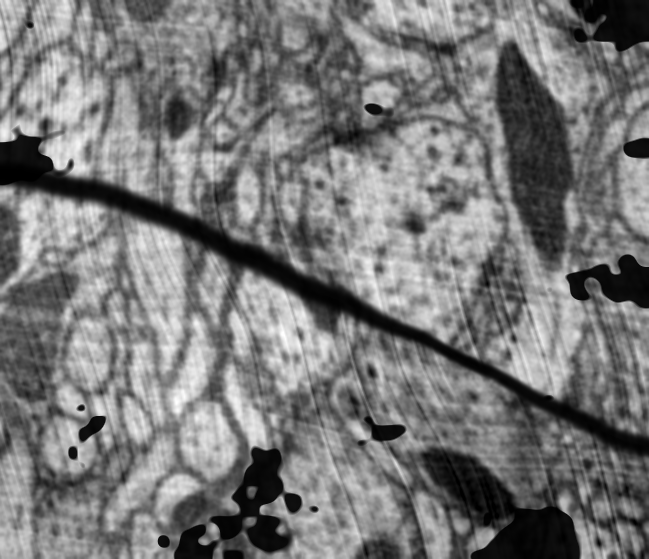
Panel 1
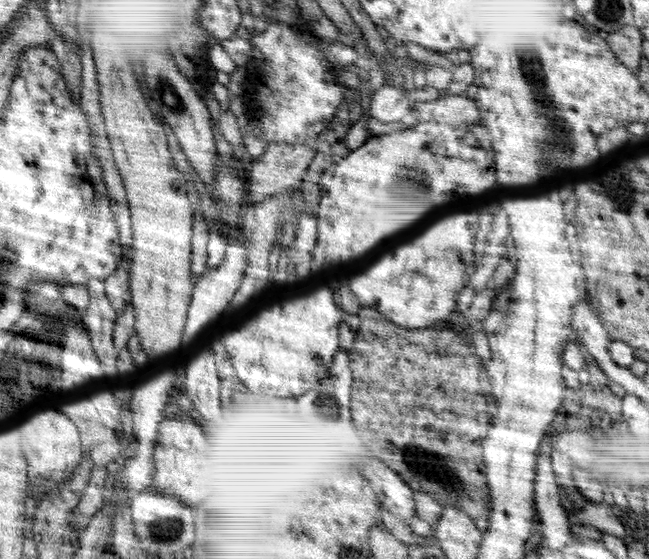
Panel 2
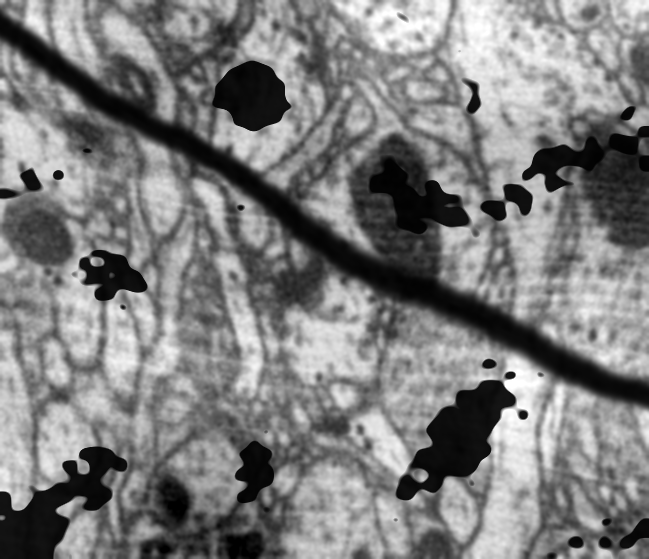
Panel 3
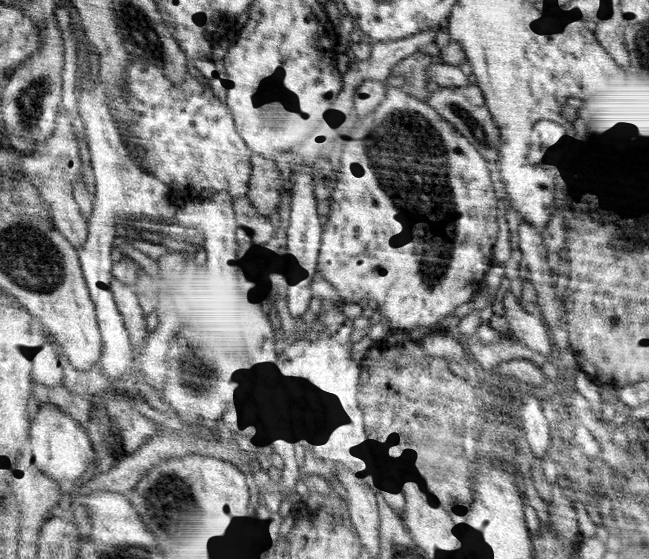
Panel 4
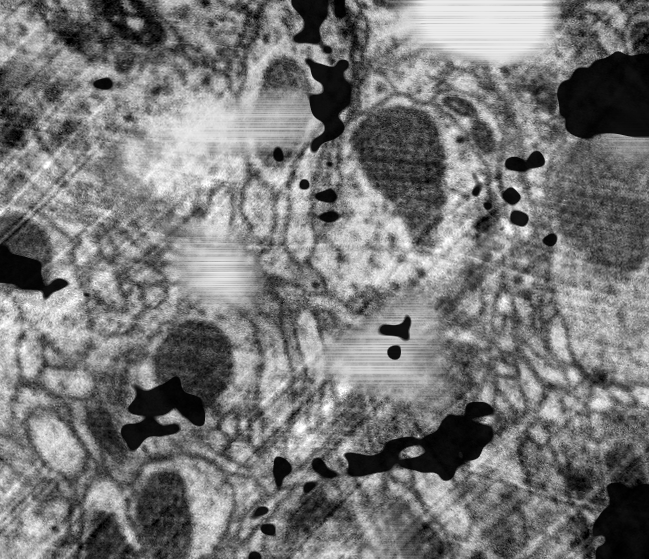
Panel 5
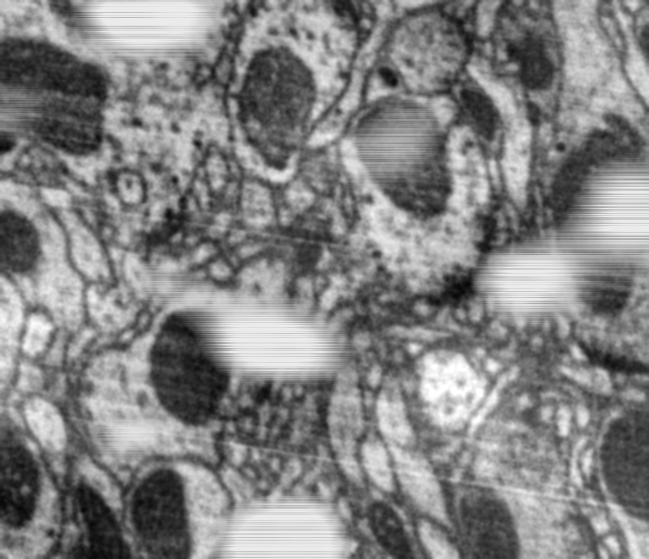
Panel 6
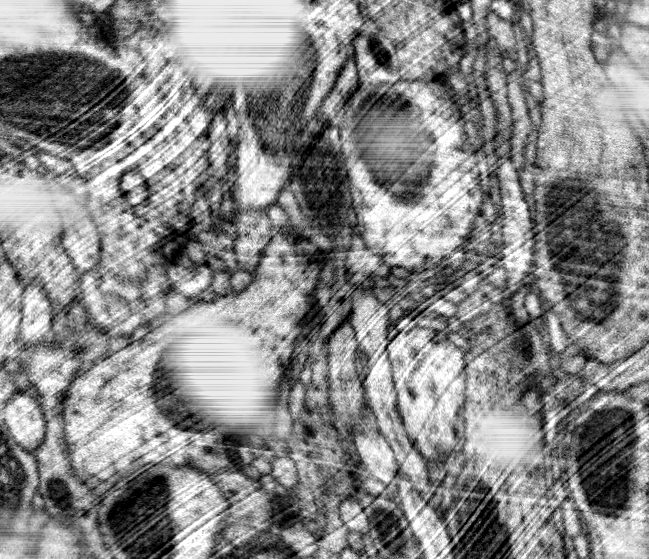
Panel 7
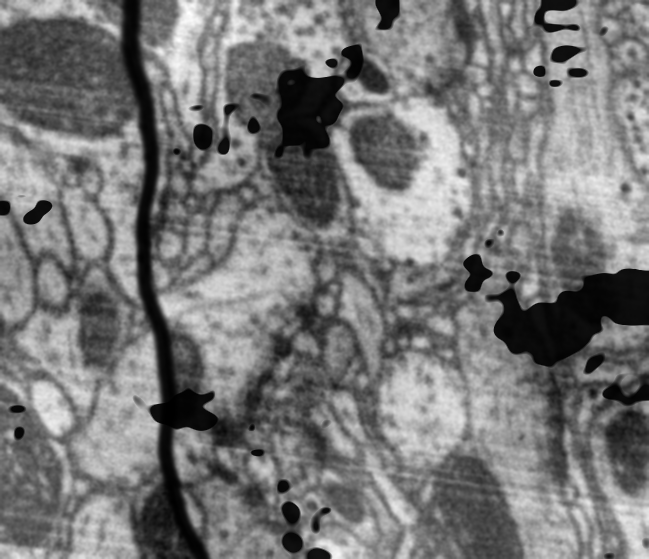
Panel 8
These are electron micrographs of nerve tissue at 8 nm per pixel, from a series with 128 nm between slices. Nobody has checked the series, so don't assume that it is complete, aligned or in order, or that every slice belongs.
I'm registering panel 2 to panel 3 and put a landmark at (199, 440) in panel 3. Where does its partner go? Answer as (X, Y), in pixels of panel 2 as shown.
(168, 435)

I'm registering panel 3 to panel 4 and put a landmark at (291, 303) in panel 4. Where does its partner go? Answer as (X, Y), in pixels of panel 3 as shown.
(304, 279)

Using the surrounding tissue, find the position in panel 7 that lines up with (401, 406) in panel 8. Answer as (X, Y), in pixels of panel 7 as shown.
(406, 393)

